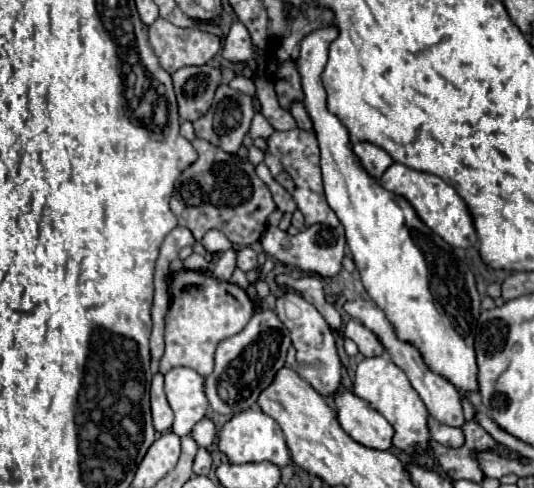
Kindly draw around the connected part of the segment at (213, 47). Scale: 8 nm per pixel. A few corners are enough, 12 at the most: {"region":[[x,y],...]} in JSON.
{"region":[[167,19],[149,27],[149,43],[167,73],[205,65],[221,39]]}

